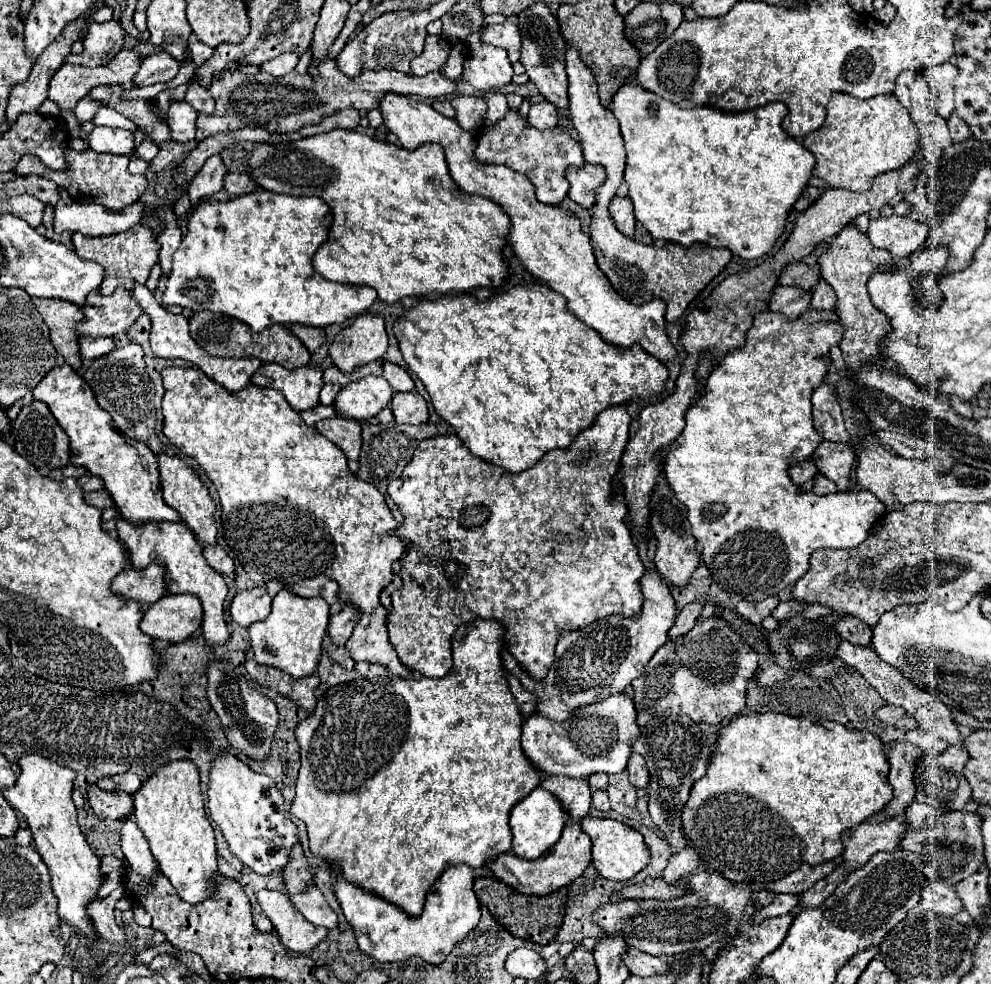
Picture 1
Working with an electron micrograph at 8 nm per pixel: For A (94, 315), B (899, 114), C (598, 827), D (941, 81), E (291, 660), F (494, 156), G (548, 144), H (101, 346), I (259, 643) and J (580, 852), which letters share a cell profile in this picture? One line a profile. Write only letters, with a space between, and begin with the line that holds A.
A
B
C
D
E I
F G
H
J

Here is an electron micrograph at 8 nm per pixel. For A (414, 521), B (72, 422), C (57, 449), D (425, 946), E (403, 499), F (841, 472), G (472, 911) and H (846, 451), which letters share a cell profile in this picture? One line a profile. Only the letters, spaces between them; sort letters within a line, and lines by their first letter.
A E
B
C
D G
F H

